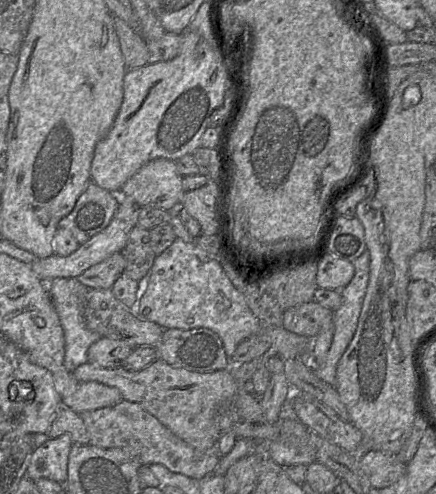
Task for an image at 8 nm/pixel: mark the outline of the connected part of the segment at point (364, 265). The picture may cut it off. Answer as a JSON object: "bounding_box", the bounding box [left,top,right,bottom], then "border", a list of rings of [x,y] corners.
{"bounding_box":[313,248,370,386],"border":[[[366,248],[366,250],[352,263],[355,268],[352,280],[344,288],[338,290],[340,291],[342,302],[339,308],[333,311],[334,335],[331,346],[329,348],[325,361],[321,365],[313,365],[316,375],[321,380],[334,386],[336,381],[336,370],[338,362],[355,334],[358,325],[358,319],[362,309],[363,300],[366,294],[370,273],[369,250]]]}

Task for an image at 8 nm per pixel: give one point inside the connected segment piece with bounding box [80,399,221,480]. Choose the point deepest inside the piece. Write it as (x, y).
(127, 425)

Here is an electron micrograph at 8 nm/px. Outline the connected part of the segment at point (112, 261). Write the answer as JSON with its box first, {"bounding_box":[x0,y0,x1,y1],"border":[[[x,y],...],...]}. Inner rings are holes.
{"bounding_box":[76,252,125,289],"border":[[[116,252],[102,262],[90,266],[76,278],[88,288],[108,289],[124,271],[125,264],[122,252]]]}

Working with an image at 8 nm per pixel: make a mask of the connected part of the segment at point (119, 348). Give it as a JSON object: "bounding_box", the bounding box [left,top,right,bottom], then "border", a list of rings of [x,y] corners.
{"bounding_box":[88,336,134,368],"border":[[[101,336],[88,349],[88,362],[104,368],[121,367],[134,347],[121,339]]]}

